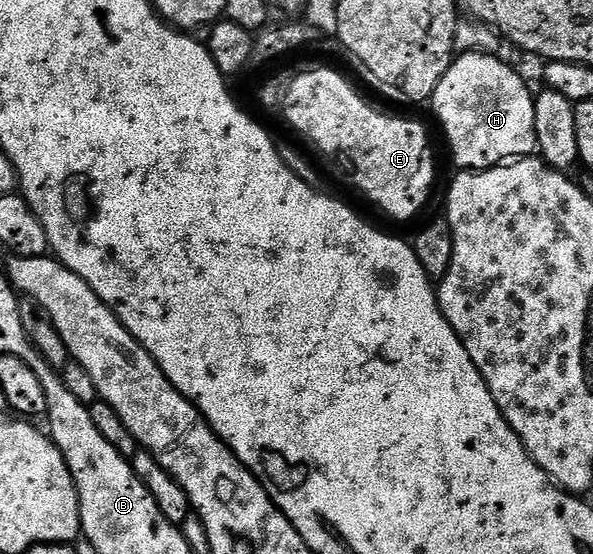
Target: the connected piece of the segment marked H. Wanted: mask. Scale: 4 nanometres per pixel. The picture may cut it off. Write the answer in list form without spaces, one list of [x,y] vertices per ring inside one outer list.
[[[467,51],[460,59],[459,56],[452,58],[449,69],[431,95],[429,107],[435,110],[447,134],[456,168],[488,171],[490,167],[536,154],[535,98],[526,81],[505,60],[483,51]]]

